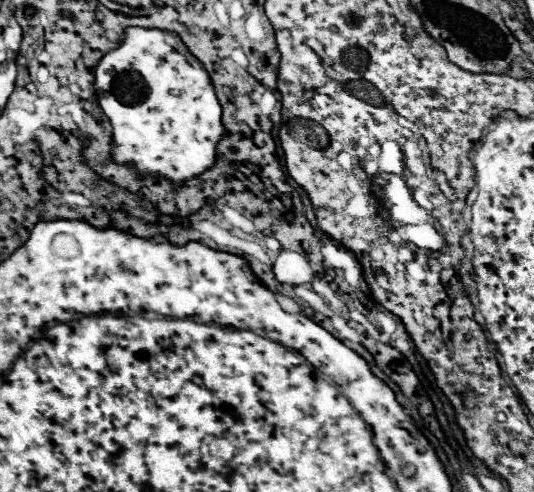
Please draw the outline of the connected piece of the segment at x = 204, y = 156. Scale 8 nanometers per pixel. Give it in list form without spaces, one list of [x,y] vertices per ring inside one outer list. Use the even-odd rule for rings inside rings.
[[[142,27],[126,29],[126,39],[116,53],[102,57],[96,69],[96,93],[98,105],[104,109],[114,129],[114,161],[134,163],[140,175],[162,175],[174,181],[174,185],[180,185],[182,181],[196,177],[214,165],[216,143],[226,133],[220,121],[222,107],[216,99],[208,73],[200,65],[190,65],[186,55],[174,51],[170,45],[170,33]],[[128,147],[136,147],[132,151],[138,157],[128,157]]]

